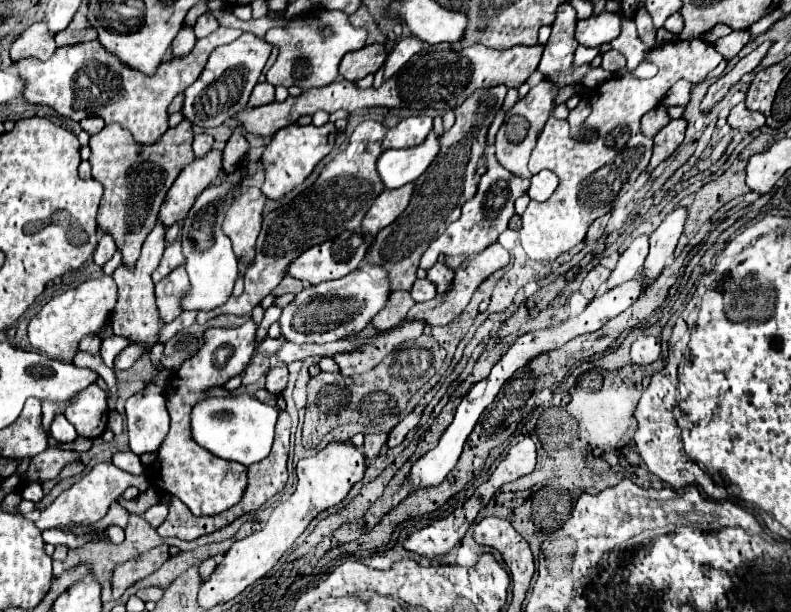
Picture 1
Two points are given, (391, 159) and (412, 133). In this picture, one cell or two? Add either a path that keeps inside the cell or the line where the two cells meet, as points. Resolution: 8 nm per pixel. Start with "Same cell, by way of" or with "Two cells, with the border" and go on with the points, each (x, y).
Two cells, with the border (383, 150), (413, 148), (418, 144), (423, 144), (424, 140), (426, 140), (426, 138), (428, 137), (428, 134), (433, 130)

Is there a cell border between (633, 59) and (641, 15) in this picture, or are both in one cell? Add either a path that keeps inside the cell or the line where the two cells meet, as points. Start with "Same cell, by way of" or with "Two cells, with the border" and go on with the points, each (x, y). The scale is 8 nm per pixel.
Two cells, with the border (633, 20), (636, 24), (639, 35), (642, 37), (642, 40), (645, 40), (647, 46), (651, 49)

